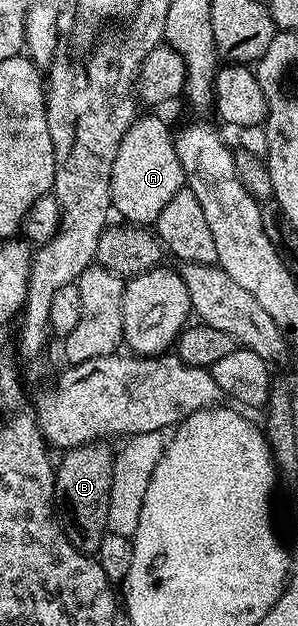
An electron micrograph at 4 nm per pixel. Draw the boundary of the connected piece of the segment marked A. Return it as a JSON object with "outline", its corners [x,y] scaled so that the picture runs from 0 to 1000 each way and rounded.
{"outline":[[[487,179],[477,185],[450,187],[440,204],[426,204],[426,211],[413,217],[413,224],[399,224],[399,243],[386,243],[386,262],[372,262],[372,307],[366,319],[383,337],[393,335],[409,342],[416,353],[433,358],[497,363],[503,358],[523,356],[534,339],[547,339],[560,319],[574,319],[574,313],[587,313],[587,307],[601,307],[621,297],[621,276],[601,262],[601,249],[594,238],[581,228],[587,214],[567,201],[537,188],[537,181]]]}

